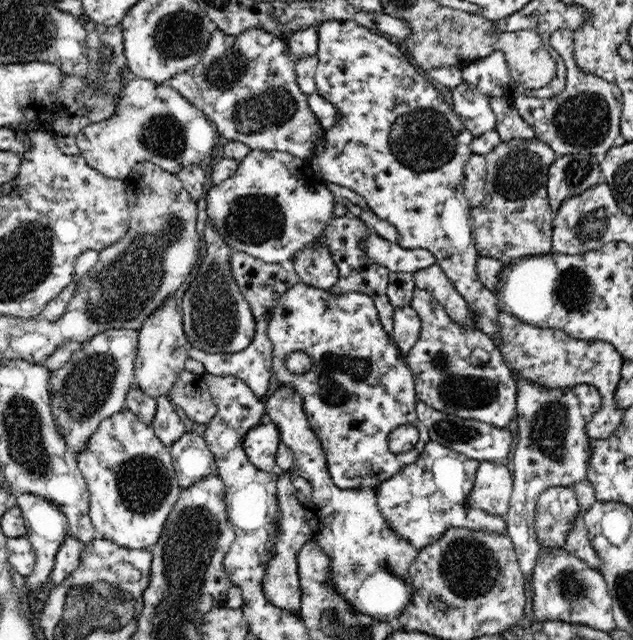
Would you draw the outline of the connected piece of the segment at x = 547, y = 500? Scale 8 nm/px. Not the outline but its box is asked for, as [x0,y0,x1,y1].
[534,487,580,549]

